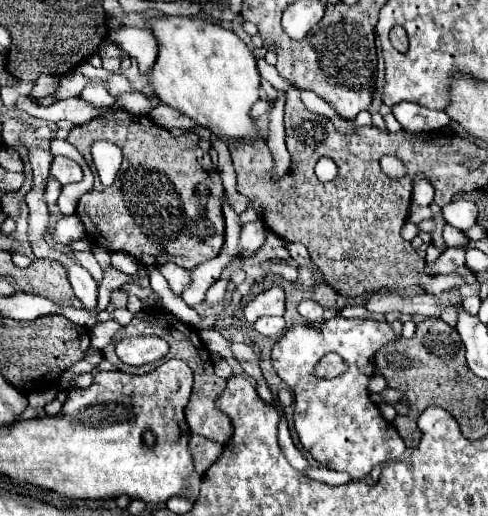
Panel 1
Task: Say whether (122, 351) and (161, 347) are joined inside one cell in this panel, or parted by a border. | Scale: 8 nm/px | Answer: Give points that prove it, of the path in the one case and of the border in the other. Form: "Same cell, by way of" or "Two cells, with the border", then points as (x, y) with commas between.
Same cell, by way of (142, 346)

